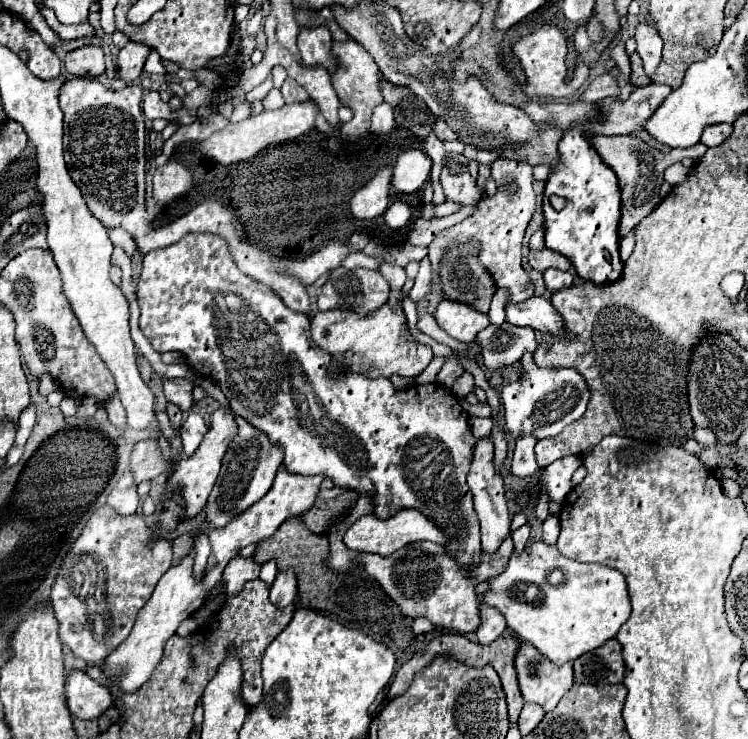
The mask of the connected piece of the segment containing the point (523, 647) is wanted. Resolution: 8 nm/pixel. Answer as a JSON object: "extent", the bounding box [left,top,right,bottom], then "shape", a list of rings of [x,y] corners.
{"extent":[514,637,574,713],"shape":[[[518,637],[514,639],[518,641],[514,669],[518,673],[520,693],[526,703],[536,703],[546,713],[550,713],[574,683],[572,663],[566,663],[562,667],[554,665],[526,641]]]}

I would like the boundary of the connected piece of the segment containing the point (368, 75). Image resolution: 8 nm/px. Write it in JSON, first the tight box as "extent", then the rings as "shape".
{"extent":[332,39,384,141],"shape":[[[352,39],[332,41],[332,49],[334,49],[334,61],[338,61],[338,69],[334,69],[334,73],[332,73],[332,85],[338,93],[338,97],[342,101],[348,101],[348,107],[354,111],[354,119],[350,119],[348,123],[342,125],[342,137],[348,139],[348,141],[356,141],[364,133],[368,133],[368,123],[370,123],[372,109],[384,101],[382,93],[380,93],[380,87],[378,87],[380,69],[374,63],[374,59],[370,57],[370,53],[366,53],[366,49],[362,49]]]}

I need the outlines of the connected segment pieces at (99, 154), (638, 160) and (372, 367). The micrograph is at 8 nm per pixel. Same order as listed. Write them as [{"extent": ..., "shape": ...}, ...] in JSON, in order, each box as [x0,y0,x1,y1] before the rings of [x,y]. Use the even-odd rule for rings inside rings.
[{"extent":[58,79,310,317],"shape":[[[68,79],[60,87],[58,103],[64,113],[64,159],[72,181],[82,191],[82,197],[86,197],[86,205],[90,213],[108,229],[120,227],[128,231],[134,237],[142,255],[158,247],[168,247],[192,231],[200,231],[200,233],[210,231],[222,235],[228,241],[234,261],[242,273],[262,281],[264,285],[270,285],[290,309],[310,317],[310,301],[304,285],[294,277],[276,273],[266,261],[262,261],[264,255],[260,251],[254,251],[246,243],[242,245],[236,239],[234,229],[230,225],[230,211],[222,203],[204,201],[196,205],[190,213],[182,215],[164,227],[154,227],[148,221],[146,203],[144,203],[146,197],[144,129],[146,127],[144,127],[140,101],[142,101],[142,87],[138,85],[128,85],[122,91],[110,91],[104,85],[100,85],[96,79]]]},{"extent":[588,135,706,237],"shape":[[[592,135],[588,137],[592,147],[598,151],[600,159],[616,173],[618,185],[622,191],[622,219],[620,219],[620,237],[624,237],[634,225],[638,225],[652,209],[660,203],[660,185],[664,183],[662,175],[664,169],[670,163],[676,163],[680,159],[690,157],[692,161],[698,161],[706,153],[706,145],[698,143],[690,149],[672,149],[670,153],[660,153],[658,149],[646,145],[640,137],[634,135],[618,135],[618,137],[606,137],[606,135]]]},{"extent":[310,303,432,377],"shape":[[[386,303],[382,309],[368,317],[356,317],[350,311],[326,311],[312,317],[310,329],[312,341],[332,355],[332,365],[328,367],[330,377],[340,377],[346,373],[358,373],[364,377],[416,377],[432,361],[432,349],[418,343],[412,335],[404,333],[404,311],[392,311]],[[350,357],[350,359],[346,359]]]}]

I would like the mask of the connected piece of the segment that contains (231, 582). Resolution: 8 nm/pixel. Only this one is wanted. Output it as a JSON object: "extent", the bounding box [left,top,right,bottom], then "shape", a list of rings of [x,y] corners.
{"extent":[222,557,260,597],"shape":[[[234,557],[226,565],[222,579],[226,583],[226,597],[234,597],[242,591],[242,587],[248,581],[258,579],[260,575],[260,565],[254,559],[244,559],[244,557]]]}

